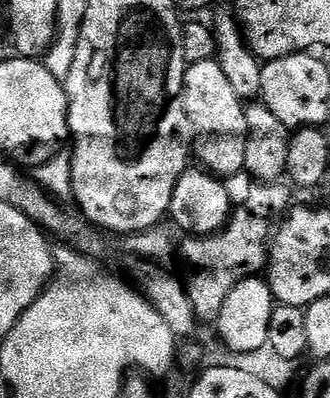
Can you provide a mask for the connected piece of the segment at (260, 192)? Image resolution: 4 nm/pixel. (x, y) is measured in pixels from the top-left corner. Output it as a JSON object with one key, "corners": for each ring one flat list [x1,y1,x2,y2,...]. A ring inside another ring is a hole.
{"corners":[[281,181,254,184,250,195,242,202,242,207,231,213,230,221,218,234,209,234,203,238,186,236,181,240,182,254,190,265,190,282,185,283,186,294,192,300,199,323,213,323,224,308,224,300,236,284,246,278,261,275,267,269,270,260,270,239,276,223,291,209,289,185]]}

